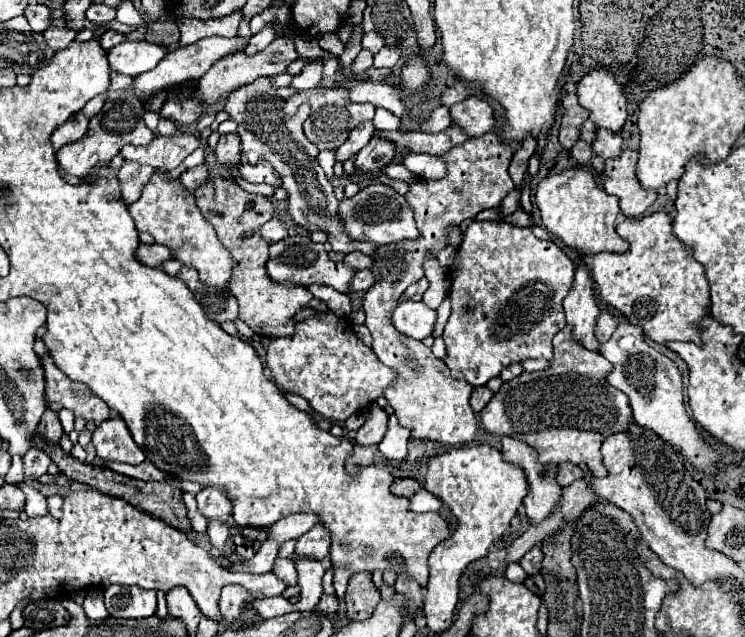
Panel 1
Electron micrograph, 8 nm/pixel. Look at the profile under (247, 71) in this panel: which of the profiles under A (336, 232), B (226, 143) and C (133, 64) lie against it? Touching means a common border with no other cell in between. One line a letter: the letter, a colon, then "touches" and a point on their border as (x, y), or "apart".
A: touches (245, 84)
B: apart
C: apart

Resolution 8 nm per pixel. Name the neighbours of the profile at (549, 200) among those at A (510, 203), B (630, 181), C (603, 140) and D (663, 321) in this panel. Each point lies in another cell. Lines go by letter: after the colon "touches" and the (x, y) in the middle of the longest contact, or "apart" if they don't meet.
A: apart
B: touches (613, 195)
C: touches (591, 170)
D: touches (615, 252)

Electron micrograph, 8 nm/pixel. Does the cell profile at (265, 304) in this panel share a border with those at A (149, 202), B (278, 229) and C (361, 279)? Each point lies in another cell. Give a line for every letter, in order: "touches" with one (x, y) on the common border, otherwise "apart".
A: touches (217, 236)
B: touches (267, 221)
C: apart

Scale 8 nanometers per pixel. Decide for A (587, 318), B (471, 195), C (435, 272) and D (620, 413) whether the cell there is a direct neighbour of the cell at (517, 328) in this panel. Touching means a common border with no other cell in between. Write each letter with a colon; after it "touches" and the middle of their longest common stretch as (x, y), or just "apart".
A: touches (567, 295)
B: touches (456, 377)
C: touches (449, 281)
D: touches (553, 342)

